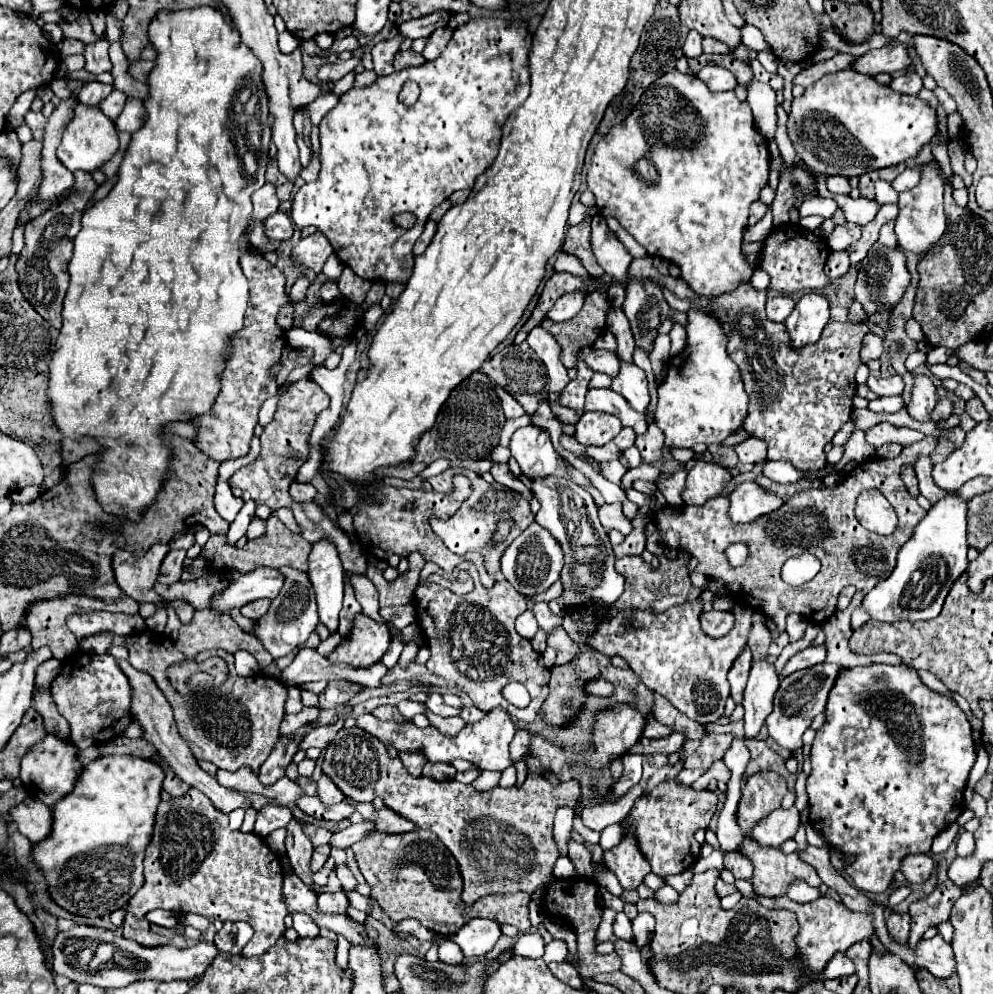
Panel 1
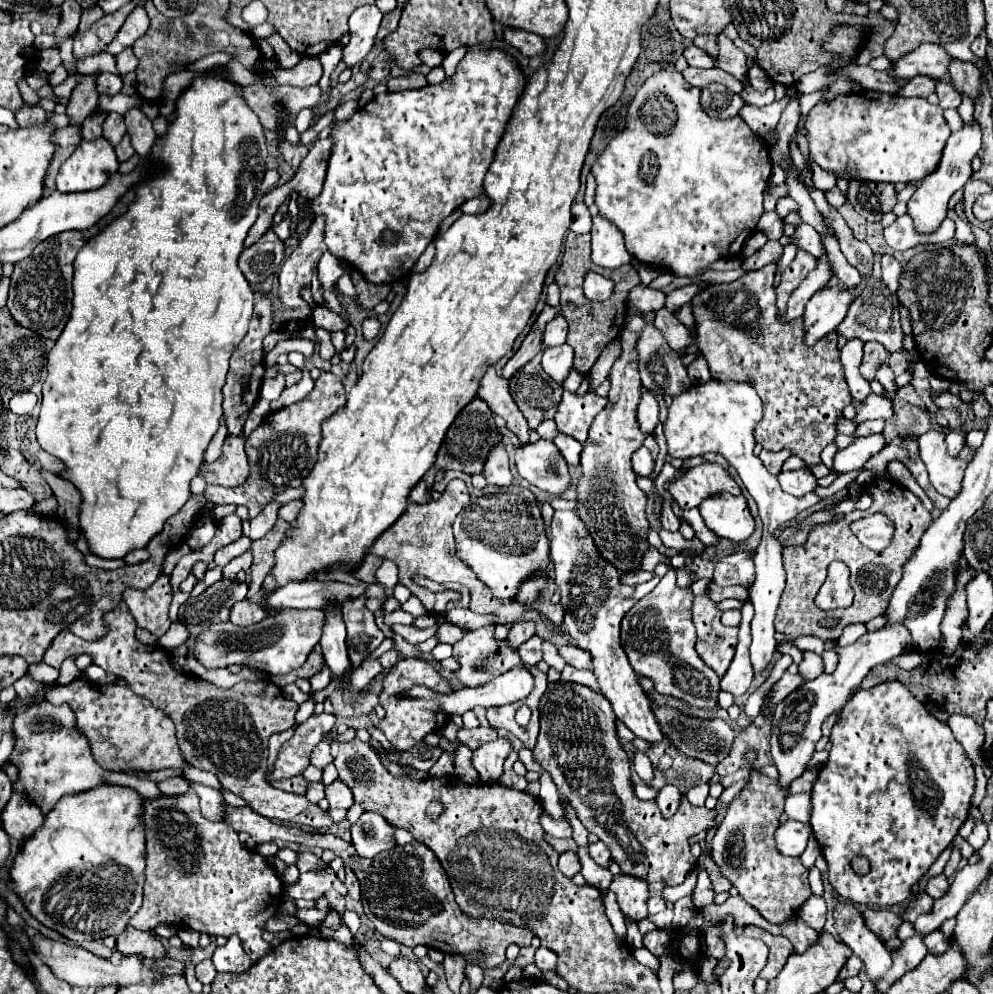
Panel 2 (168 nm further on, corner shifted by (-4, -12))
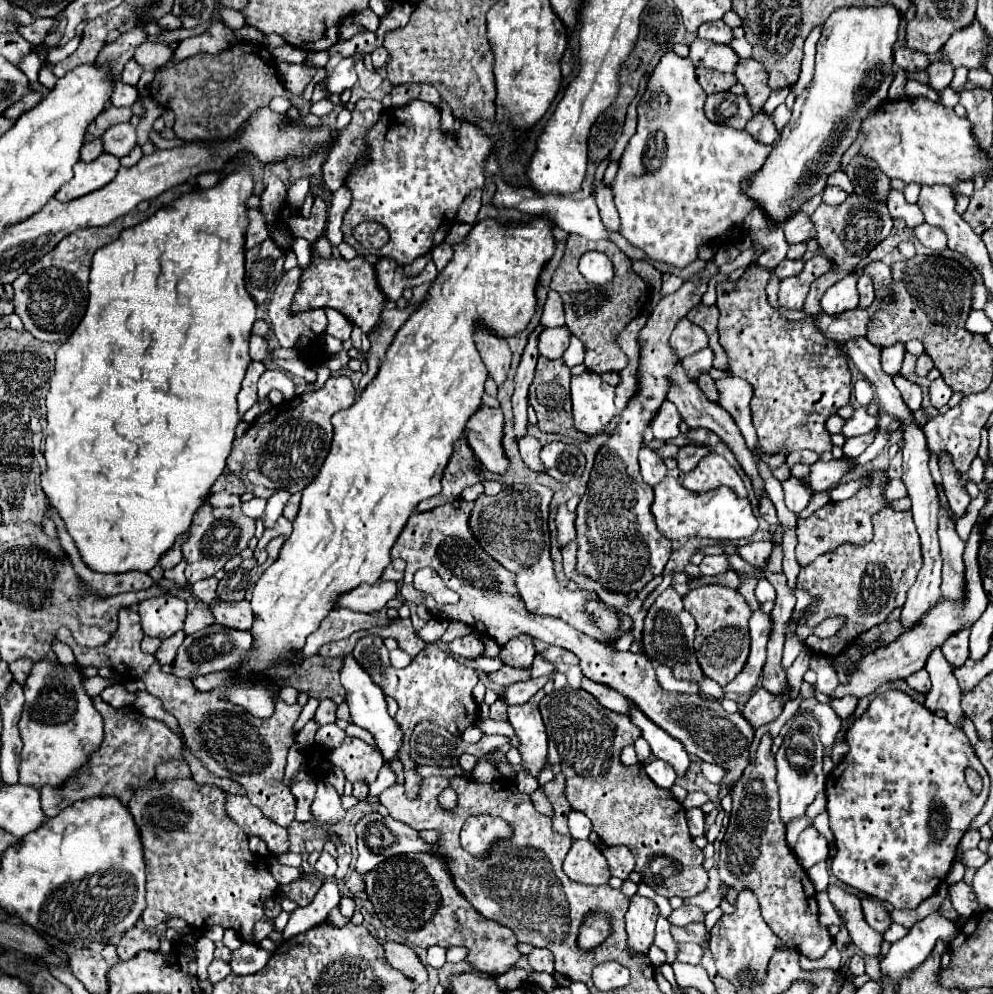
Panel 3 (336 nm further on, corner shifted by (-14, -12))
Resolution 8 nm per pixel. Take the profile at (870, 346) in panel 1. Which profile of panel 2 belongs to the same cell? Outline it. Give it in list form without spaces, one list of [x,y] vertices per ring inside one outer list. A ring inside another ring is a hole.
[[[883,364],[883,366],[879,368],[877,380],[883,384],[883,388],[885,388],[889,394],[895,394],[897,388],[899,388],[899,386],[895,384],[895,374],[893,374],[893,370],[891,370],[887,364]]]

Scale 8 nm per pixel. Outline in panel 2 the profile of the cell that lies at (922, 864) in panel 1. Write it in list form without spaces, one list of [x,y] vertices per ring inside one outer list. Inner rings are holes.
[[[945,874],[935,876],[935,878],[931,878],[931,880],[927,882],[927,894],[929,894],[931,898],[935,898],[935,900],[941,898],[941,896],[945,896],[947,890],[949,890],[949,880],[947,880]]]

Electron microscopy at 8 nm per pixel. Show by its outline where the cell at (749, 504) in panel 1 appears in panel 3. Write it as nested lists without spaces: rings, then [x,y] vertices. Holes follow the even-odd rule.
[[[667,476],[663,482],[653,486],[655,502],[651,512],[655,514],[659,530],[669,540],[681,540],[689,536],[713,538],[713,540],[743,540],[751,538],[759,526],[757,516],[753,514],[753,506],[749,498],[739,498],[731,488],[723,486],[719,490],[707,494],[691,494],[683,486],[675,482],[675,478]]]

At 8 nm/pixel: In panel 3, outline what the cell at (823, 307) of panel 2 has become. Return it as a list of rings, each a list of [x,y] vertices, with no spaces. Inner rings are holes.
[[[853,272],[847,278],[839,280],[835,286],[831,286],[821,298],[821,314],[837,316],[837,314],[857,308],[859,306],[857,280],[859,280],[859,276]]]

